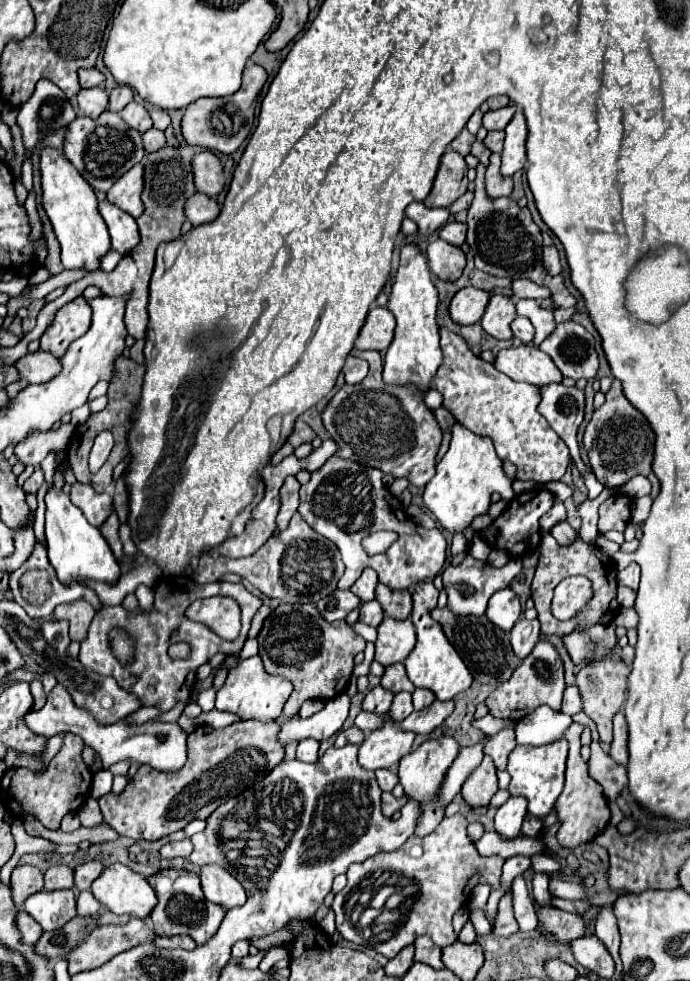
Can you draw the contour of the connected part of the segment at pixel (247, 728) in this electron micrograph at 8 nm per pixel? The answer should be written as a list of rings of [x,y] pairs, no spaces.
[[[244,720],[230,724],[226,728],[210,728],[198,726],[188,736],[188,760],[176,772],[158,772],[150,766],[140,766],[140,770],[130,776],[124,792],[106,794],[100,798],[100,810],[104,814],[104,822],[112,826],[120,836],[128,836],[134,840],[160,840],[176,830],[182,830],[194,818],[208,818],[222,802],[238,796],[246,788],[258,784],[276,764],[284,758],[284,746],[278,746],[278,724],[276,722],[260,722],[260,720]]]

